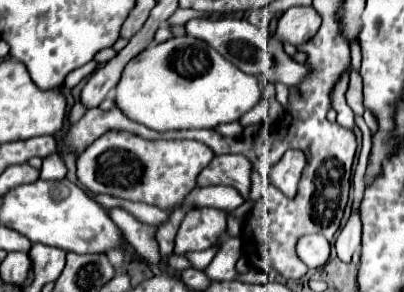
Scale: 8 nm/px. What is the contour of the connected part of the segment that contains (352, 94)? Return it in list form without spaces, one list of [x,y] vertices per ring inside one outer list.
[[[350,69],[350,85],[346,91],[346,101],[352,107],[356,115],[364,113],[364,103],[362,103],[362,77],[356,69]]]

